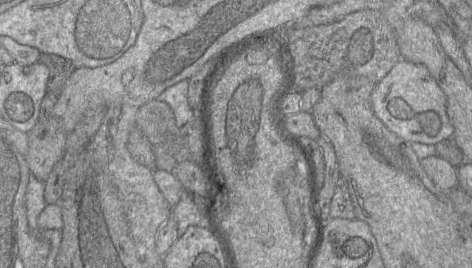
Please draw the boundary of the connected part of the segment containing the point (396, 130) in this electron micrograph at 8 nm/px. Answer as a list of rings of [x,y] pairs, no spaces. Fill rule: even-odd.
[[[400,59],[382,78],[371,93],[374,115],[388,130],[412,143],[435,145],[453,136],[446,112],[446,97],[436,81],[422,64]]]

